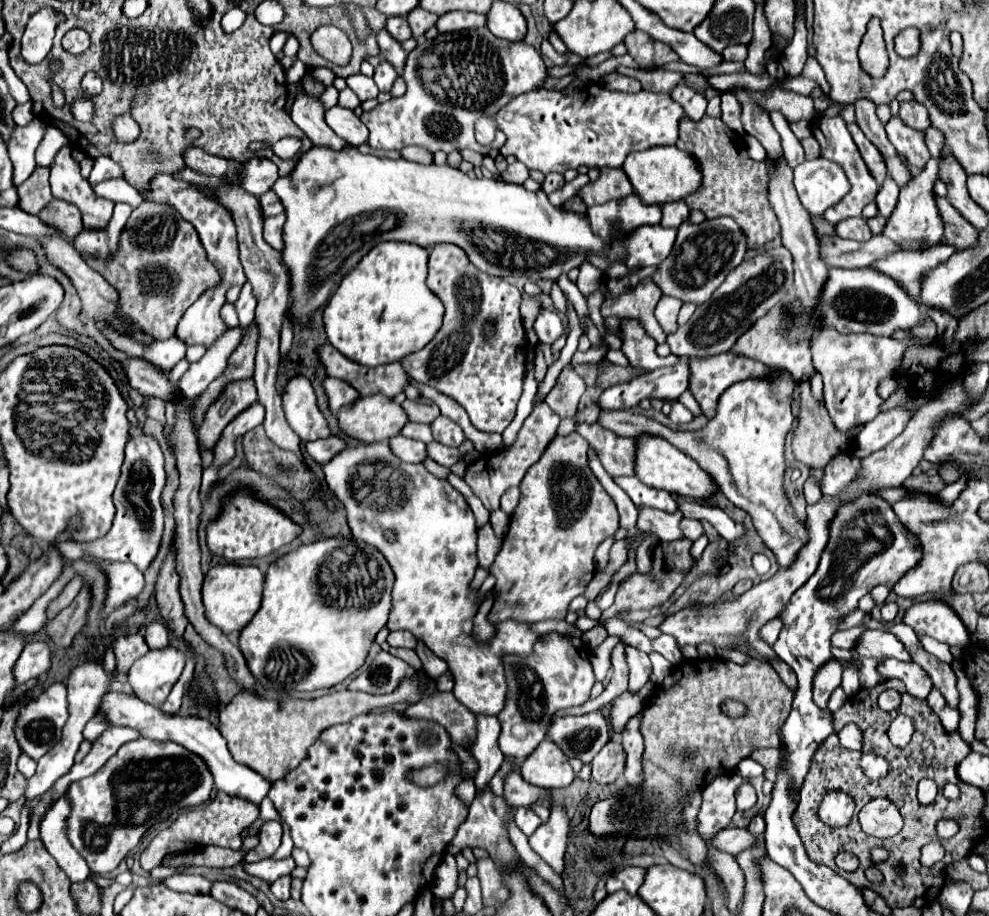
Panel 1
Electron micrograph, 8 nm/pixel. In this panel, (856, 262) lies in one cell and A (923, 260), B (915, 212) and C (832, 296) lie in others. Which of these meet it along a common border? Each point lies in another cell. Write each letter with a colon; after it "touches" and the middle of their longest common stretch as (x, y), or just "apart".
A: touches (883, 257)
B: touches (891, 240)
C: touches (849, 268)

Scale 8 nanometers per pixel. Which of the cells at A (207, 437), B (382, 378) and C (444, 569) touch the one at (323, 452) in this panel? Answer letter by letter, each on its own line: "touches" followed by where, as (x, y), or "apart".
A: apart
B: apart
C: touches (336, 454)

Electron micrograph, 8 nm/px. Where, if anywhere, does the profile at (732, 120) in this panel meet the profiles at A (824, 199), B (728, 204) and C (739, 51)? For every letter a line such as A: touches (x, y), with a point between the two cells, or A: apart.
A: apart
B: touches (730, 128)
C: apart

